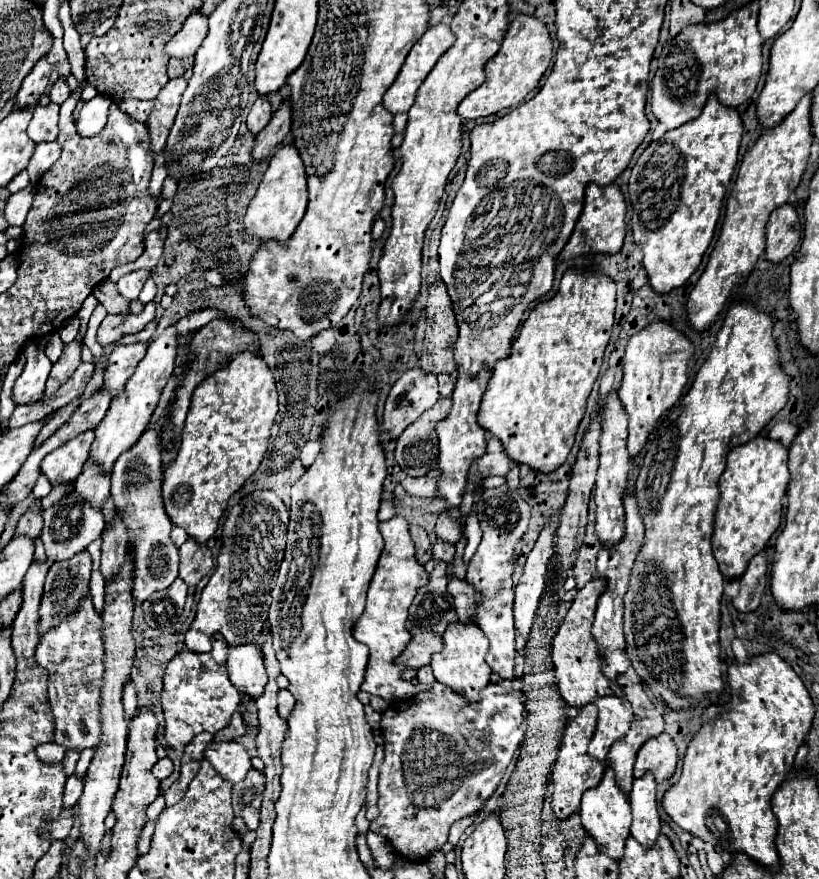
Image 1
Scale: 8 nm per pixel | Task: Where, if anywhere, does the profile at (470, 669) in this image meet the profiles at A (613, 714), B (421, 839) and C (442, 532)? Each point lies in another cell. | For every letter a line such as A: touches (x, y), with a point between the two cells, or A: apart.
A: apart
B: touches (458, 693)
C: apart

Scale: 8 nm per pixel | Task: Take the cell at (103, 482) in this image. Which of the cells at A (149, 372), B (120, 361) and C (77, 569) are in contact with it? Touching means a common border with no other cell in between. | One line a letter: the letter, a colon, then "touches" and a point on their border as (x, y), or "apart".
A: touches (98, 467)
B: apart
C: apart

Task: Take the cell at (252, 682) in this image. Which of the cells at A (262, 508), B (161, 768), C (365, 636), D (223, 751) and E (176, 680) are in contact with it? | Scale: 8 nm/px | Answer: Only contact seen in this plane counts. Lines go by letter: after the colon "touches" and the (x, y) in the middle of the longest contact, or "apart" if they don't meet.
A: touches (242, 644)
B: apart
C: apart
D: apart
E: touches (228, 674)

